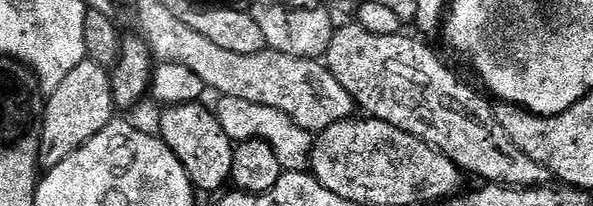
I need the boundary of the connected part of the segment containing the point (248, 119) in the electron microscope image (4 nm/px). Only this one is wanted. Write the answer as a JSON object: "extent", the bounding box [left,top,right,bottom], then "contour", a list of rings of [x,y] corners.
{"extent":[214,97,314,173],"contour":[[[220,97],[217,102],[217,105],[214,105],[216,118],[218,123],[222,123],[222,131],[226,131],[226,135],[233,143],[248,141],[252,137],[262,139],[270,143],[270,147],[274,147],[274,155],[278,155],[278,163],[282,163],[285,173],[309,172],[314,135],[298,127],[298,123],[290,119],[290,115],[274,107],[262,107],[262,103],[246,103],[246,99]]]}

